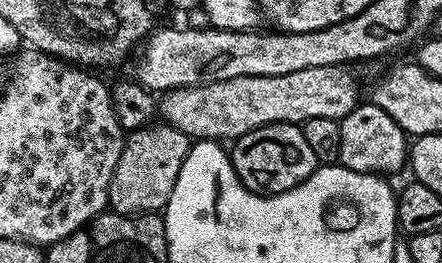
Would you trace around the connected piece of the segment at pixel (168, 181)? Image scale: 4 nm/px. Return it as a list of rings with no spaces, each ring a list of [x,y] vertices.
[[[156,122],[130,133],[123,141],[121,158],[109,186],[110,211],[120,212],[123,216],[138,216],[166,209],[177,174],[181,174],[181,162],[185,162],[192,143],[191,137],[166,122]]]

